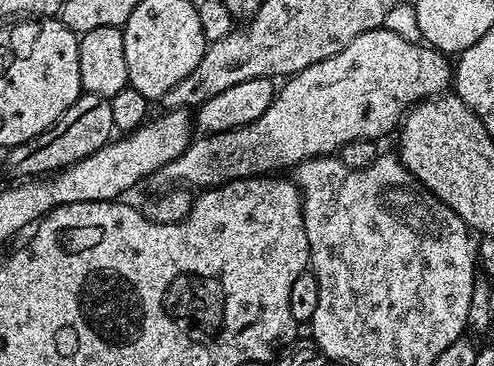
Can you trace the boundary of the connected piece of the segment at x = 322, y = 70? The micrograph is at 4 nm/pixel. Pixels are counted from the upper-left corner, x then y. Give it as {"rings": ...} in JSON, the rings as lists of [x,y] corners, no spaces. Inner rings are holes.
{"rings":[[[391,27],[357,35],[357,39],[353,39],[353,43],[345,47],[345,51],[329,55],[329,59],[321,59],[321,63],[313,63],[313,67],[305,67],[305,71],[292,73],[286,78],[278,86],[273,103],[269,103],[269,108],[265,110],[265,115],[261,115],[261,119],[253,119],[253,123],[224,133],[196,136],[182,155],[159,170],[158,180],[163,180],[167,187],[184,185],[195,191],[217,189],[238,177],[287,171],[314,157],[338,154],[345,143],[350,141],[375,141],[386,133],[394,134],[411,106],[418,105],[429,97],[440,96],[446,90],[443,88],[446,85],[448,88],[453,81],[453,65],[448,54],[432,49],[426,43],[415,41],[406,41],[401,34],[394,33]]]}

